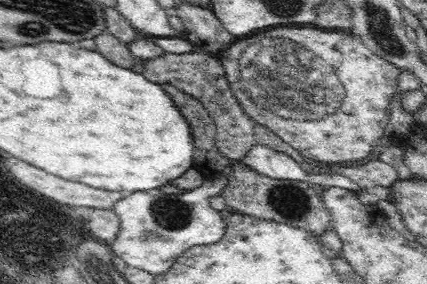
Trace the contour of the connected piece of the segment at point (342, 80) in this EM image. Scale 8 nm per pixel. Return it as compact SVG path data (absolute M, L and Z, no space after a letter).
M313 23L293 27L278 27L274 30L261 30L251 34L244 40L231 44L228 49L224 49L217 57L225 69L225 78L230 85L231 91L236 95L237 102L241 104L241 110L246 115L251 116L252 121L272 131L286 144L289 144L303 157L312 162L332 164L364 160L364 158L368 158L372 154L378 139L385 135L385 128L390 122L390 106L392 106L390 102L398 90L398 75L401 70L392 65L391 62L384 61L382 57L378 57L374 52L371 52L366 48L365 44L362 44L359 37L350 30L340 31L339 29L319 28Z

